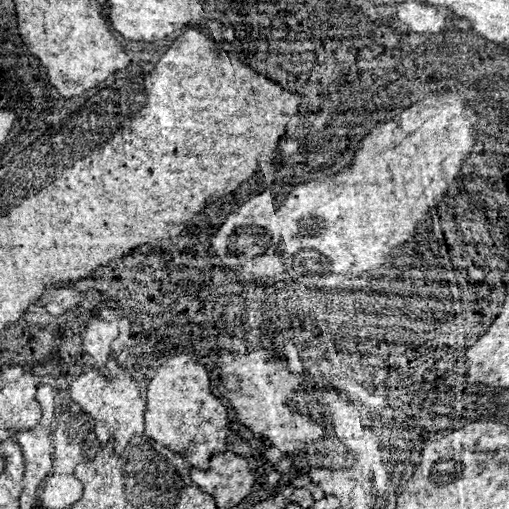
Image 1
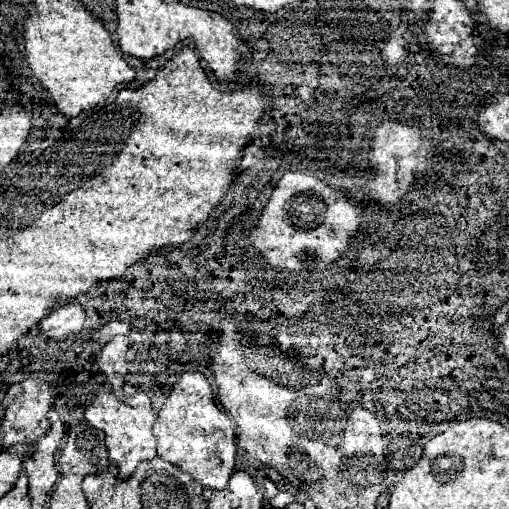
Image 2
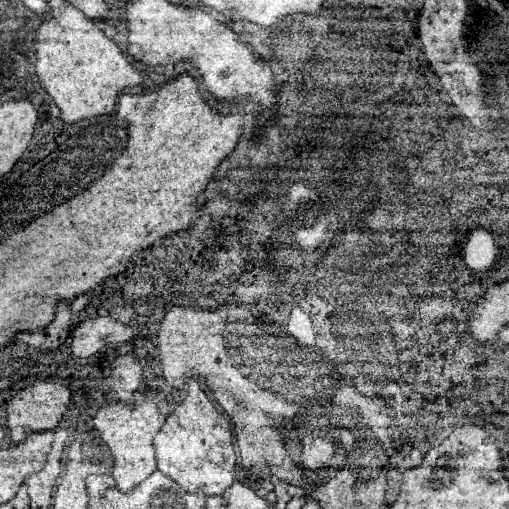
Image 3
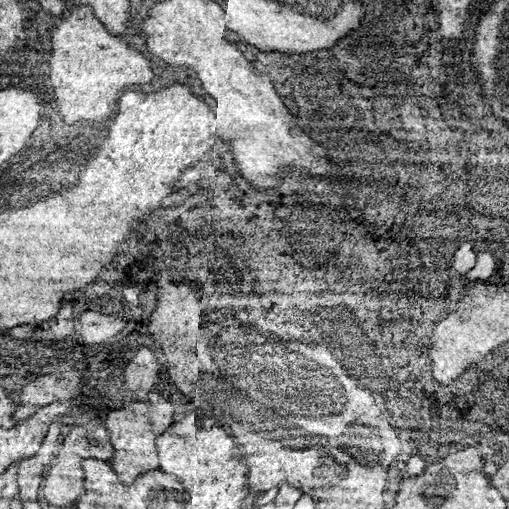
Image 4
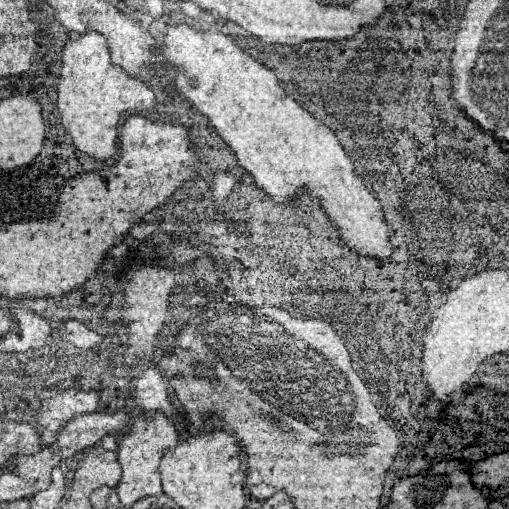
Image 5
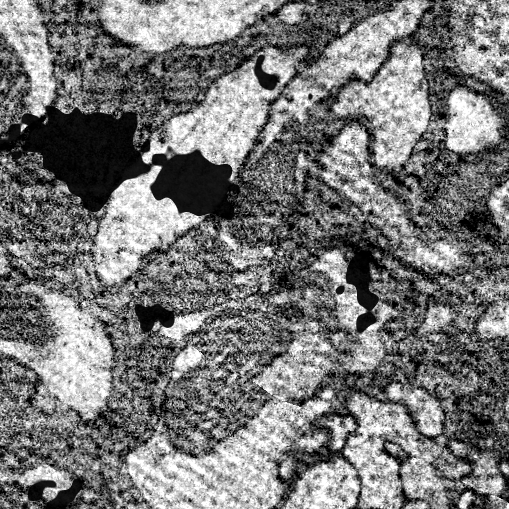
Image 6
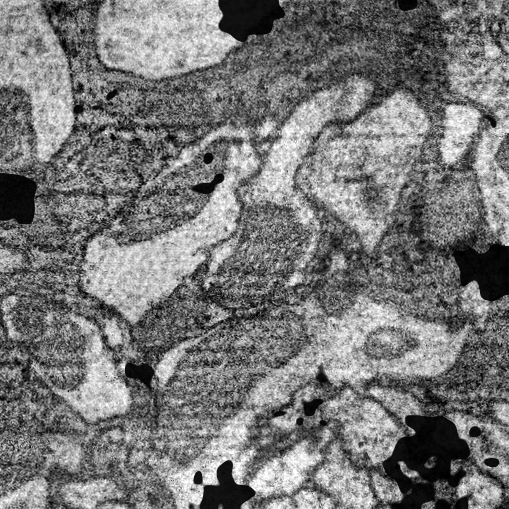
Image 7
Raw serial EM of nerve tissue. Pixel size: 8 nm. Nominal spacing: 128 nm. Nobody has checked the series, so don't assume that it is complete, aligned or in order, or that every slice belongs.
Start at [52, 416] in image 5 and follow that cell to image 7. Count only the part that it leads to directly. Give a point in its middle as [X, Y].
[407, 408]

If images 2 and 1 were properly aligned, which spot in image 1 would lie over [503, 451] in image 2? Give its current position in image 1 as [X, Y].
[498, 459]

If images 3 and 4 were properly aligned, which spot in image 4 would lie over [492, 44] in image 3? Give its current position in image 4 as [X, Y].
[499, 54]

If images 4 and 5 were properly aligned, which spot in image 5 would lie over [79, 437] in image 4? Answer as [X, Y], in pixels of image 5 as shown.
[85, 458]

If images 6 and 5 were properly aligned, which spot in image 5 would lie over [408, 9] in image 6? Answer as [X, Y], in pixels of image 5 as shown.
[86, 16]

